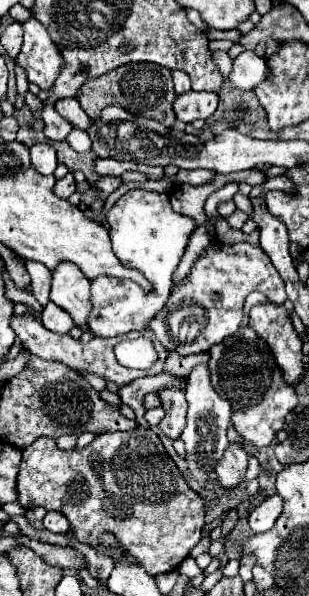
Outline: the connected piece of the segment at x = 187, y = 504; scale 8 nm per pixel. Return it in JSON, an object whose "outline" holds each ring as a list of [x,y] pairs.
{"outline":[[[136,426],[134,430],[128,430],[128,432],[108,432],[108,434],[100,434],[100,436],[96,436],[96,438],[92,440],[92,444],[88,444],[84,450],[58,450],[58,446],[56,446],[56,442],[54,442],[52,438],[40,438],[40,440],[36,440],[34,444],[30,444],[28,448],[22,450],[22,462],[20,462],[20,466],[18,466],[16,490],[18,490],[18,504],[20,504],[22,508],[42,506],[42,508],[46,508],[46,510],[56,510],[56,512],[64,514],[64,516],[68,518],[68,522],[70,522],[72,534],[74,534],[76,540],[82,542],[82,544],[88,544],[88,546],[92,546],[92,548],[98,548],[100,536],[102,536],[104,532],[114,534],[114,536],[118,538],[122,550],[124,550],[126,554],[130,554],[136,564],[144,566],[150,576],[178,570],[178,566],[184,562],[184,558],[190,554],[190,550],[200,542],[202,528],[204,528],[204,524],[206,524],[206,522],[204,522],[204,512],[206,512],[206,510],[204,510],[204,500],[200,498],[198,492],[194,492],[194,490],[186,484],[186,480],[182,478],[178,466],[174,464],[174,460],[168,456],[166,448],[162,446],[158,434],[156,434],[154,430],[142,428],[142,426]]]}

